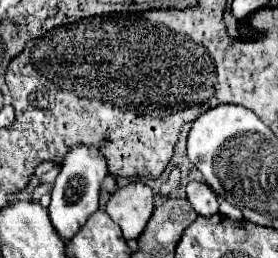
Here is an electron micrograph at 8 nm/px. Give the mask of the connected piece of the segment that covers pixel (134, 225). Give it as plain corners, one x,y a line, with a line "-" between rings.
132,182
132,184
126,184
122,186
120,190
116,190
112,194
112,198
108,200
106,204
106,212
108,216
122,228
122,234
124,238
138,238
140,232
144,230
144,226
148,224
152,212
154,212
154,192
150,186
146,186
144,182

